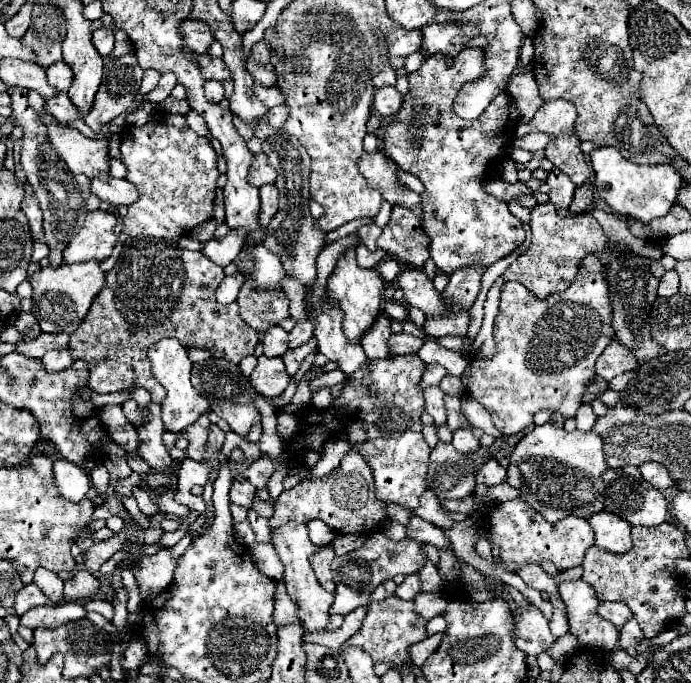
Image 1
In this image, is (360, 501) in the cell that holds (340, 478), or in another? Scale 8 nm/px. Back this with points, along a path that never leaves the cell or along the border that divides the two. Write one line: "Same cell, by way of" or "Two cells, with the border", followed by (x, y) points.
Same cell, by way of (348, 491)

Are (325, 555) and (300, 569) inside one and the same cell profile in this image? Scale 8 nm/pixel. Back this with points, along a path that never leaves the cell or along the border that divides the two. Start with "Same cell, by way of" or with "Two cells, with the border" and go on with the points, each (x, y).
Two cells, with the border (317, 548), (310, 558), (311, 567), (321, 587), (334, 594)

